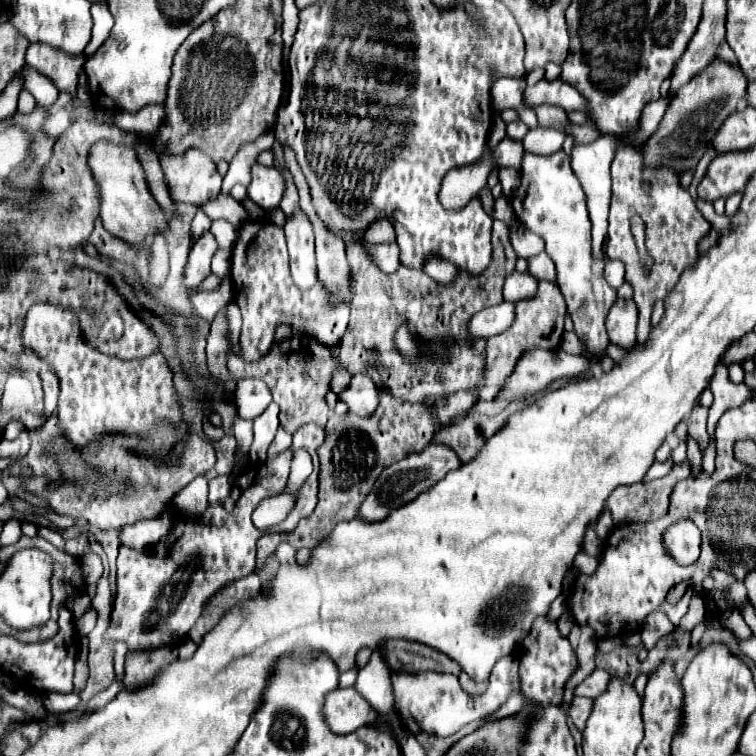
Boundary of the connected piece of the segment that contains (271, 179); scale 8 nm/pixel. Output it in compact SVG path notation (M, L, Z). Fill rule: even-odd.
M258 162L252 164L250 168L252 182L248 186L248 196L262 206L266 212L274 210L280 206L280 198L284 192L284 178L276 168L262 166Z

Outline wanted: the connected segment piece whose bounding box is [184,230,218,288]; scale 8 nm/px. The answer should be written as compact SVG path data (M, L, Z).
M208 230L204 232L196 244L192 246L190 250L190 256L188 256L188 264L186 264L186 274L184 274L184 282L186 282L186 288L192 288L192 286L198 286L204 278L208 278L212 274L210 270L210 260L212 260L212 254L218 250L218 244L216 244L216 238L214 234Z

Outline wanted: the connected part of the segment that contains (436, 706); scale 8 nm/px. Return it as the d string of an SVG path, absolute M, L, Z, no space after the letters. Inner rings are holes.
M512 652L512 654L504 656L502 660L498 660L492 670L490 684L488 684L486 692L480 696L466 694L458 682L458 676L442 674L442 672L422 672L422 674L394 672L392 684L394 684L394 696L396 696L394 708L400 712L404 724L412 732L430 732L436 736L450 736L472 720L488 718L508 700L508 696L512 692L520 690L520 686L522 686L520 656L518 656L518 652Z

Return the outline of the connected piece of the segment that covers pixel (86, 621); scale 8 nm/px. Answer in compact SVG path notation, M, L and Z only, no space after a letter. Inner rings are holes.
M86 610L80 618L78 618L78 630L86 636L92 628L94 628L94 624L96 624L96 610Z

